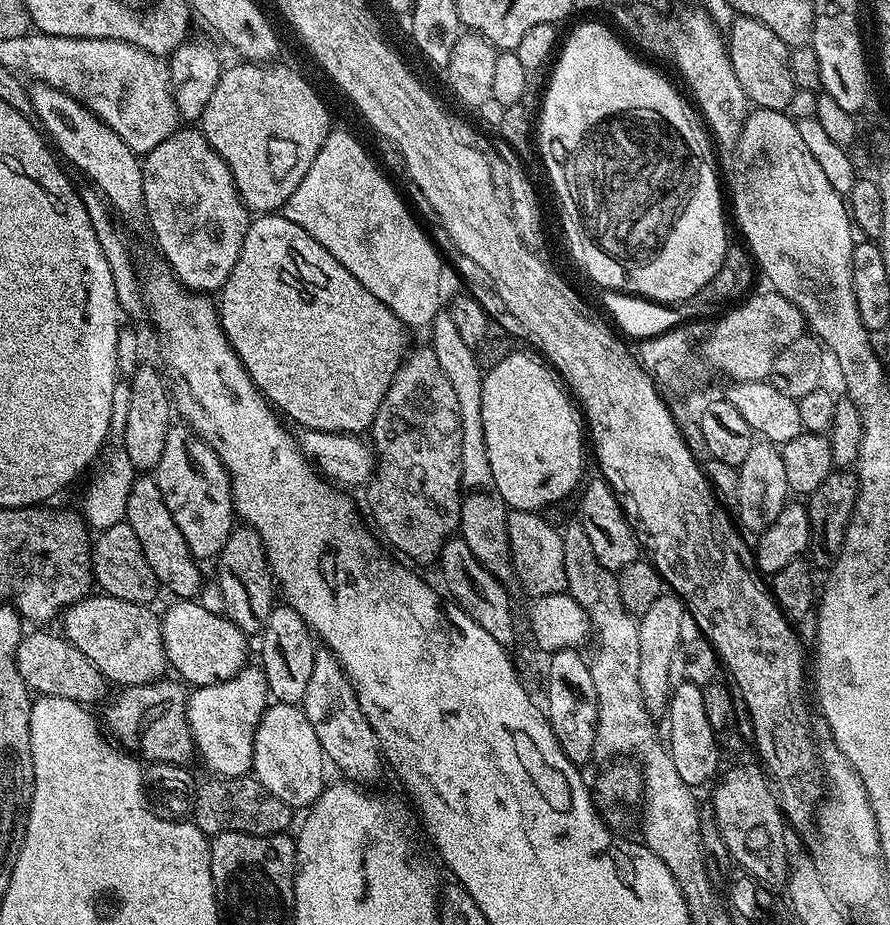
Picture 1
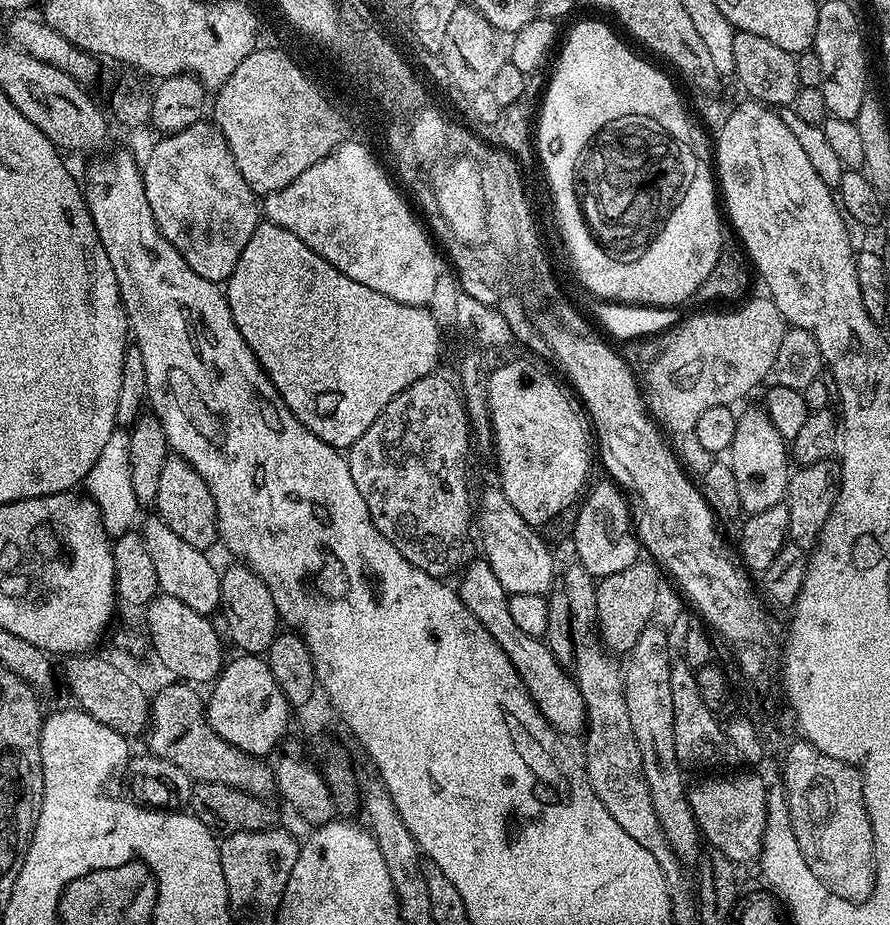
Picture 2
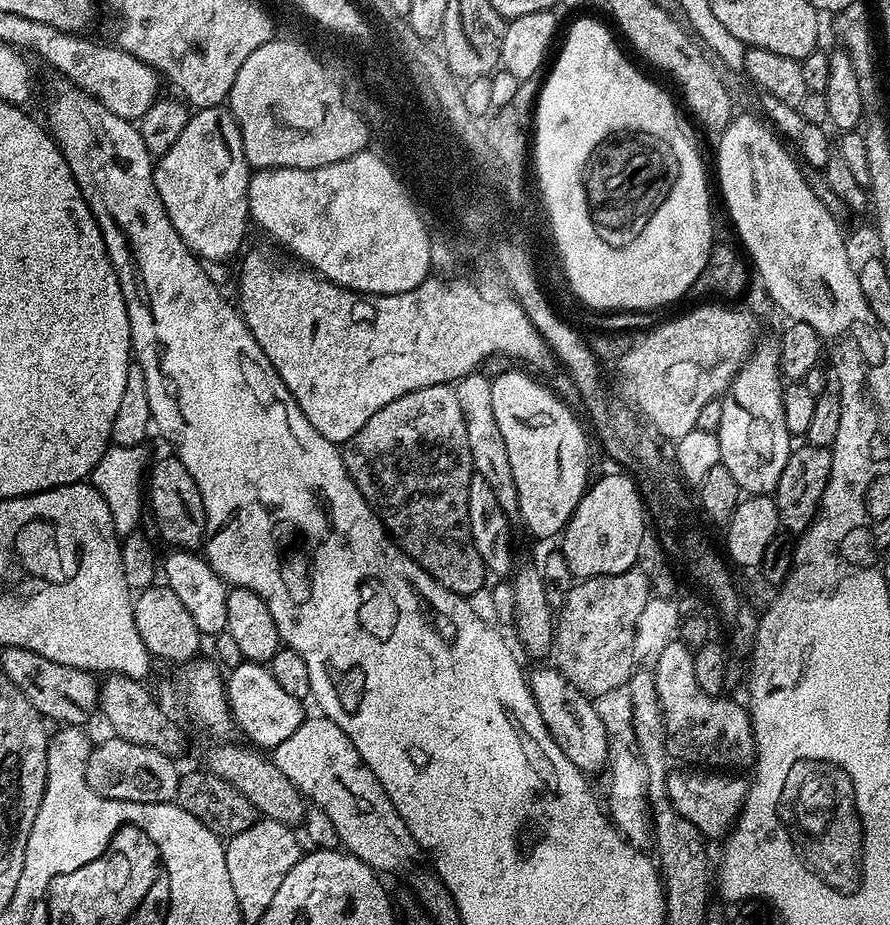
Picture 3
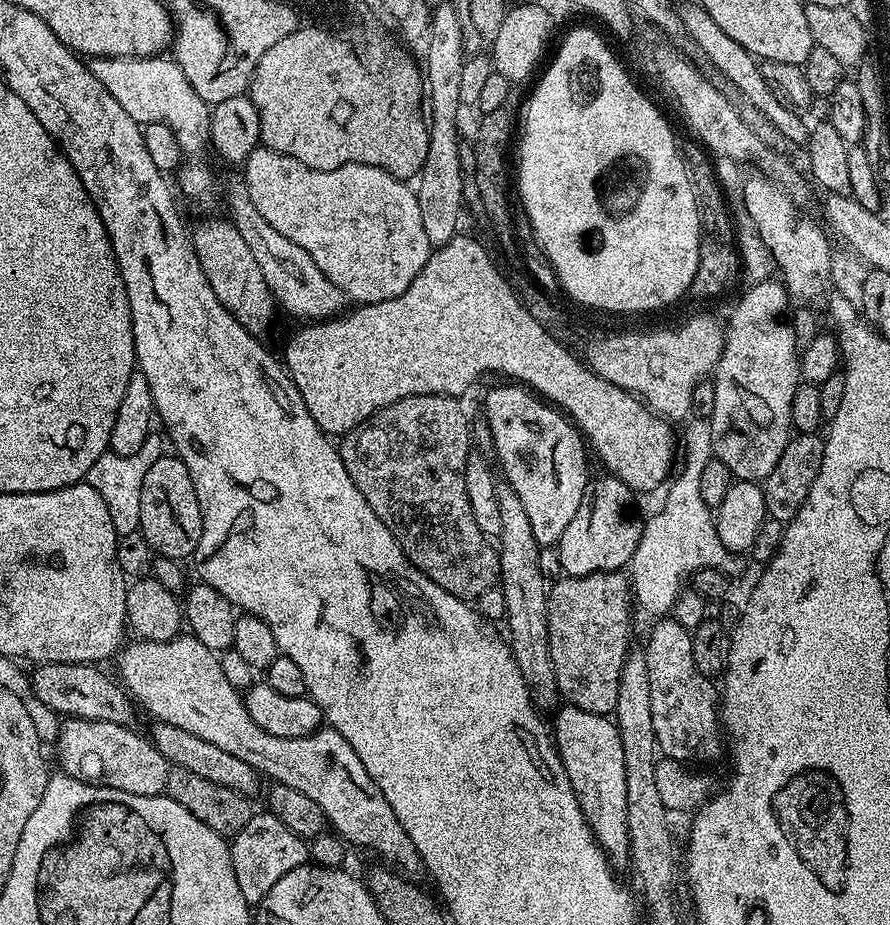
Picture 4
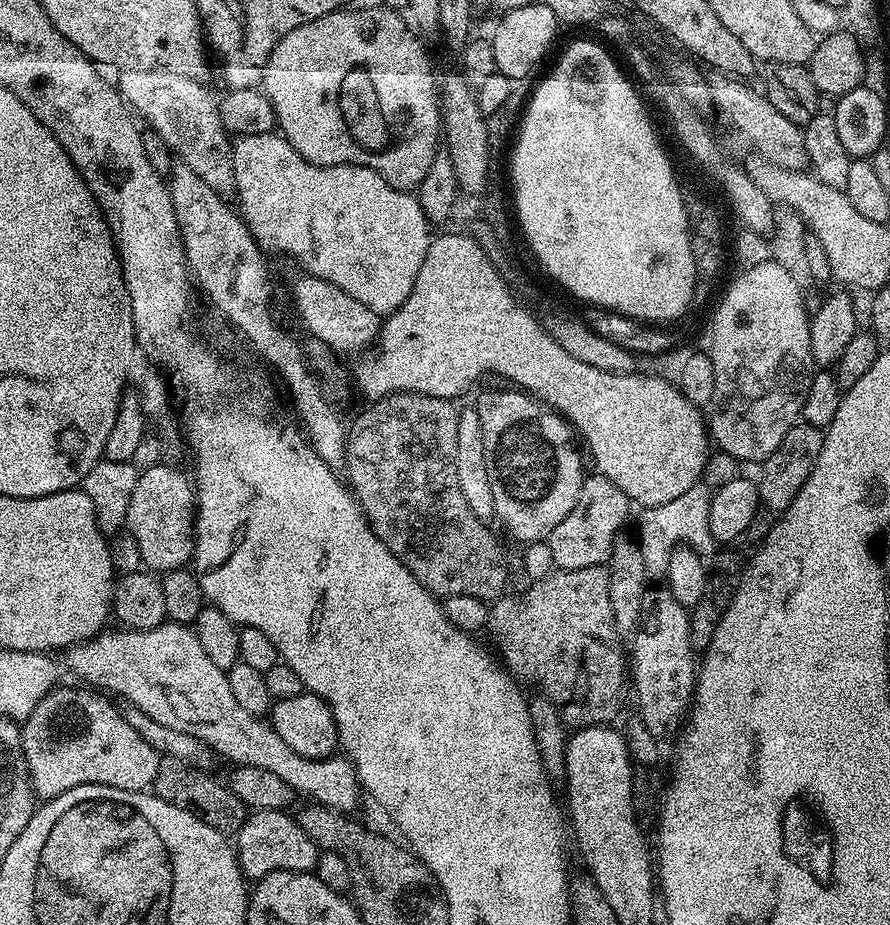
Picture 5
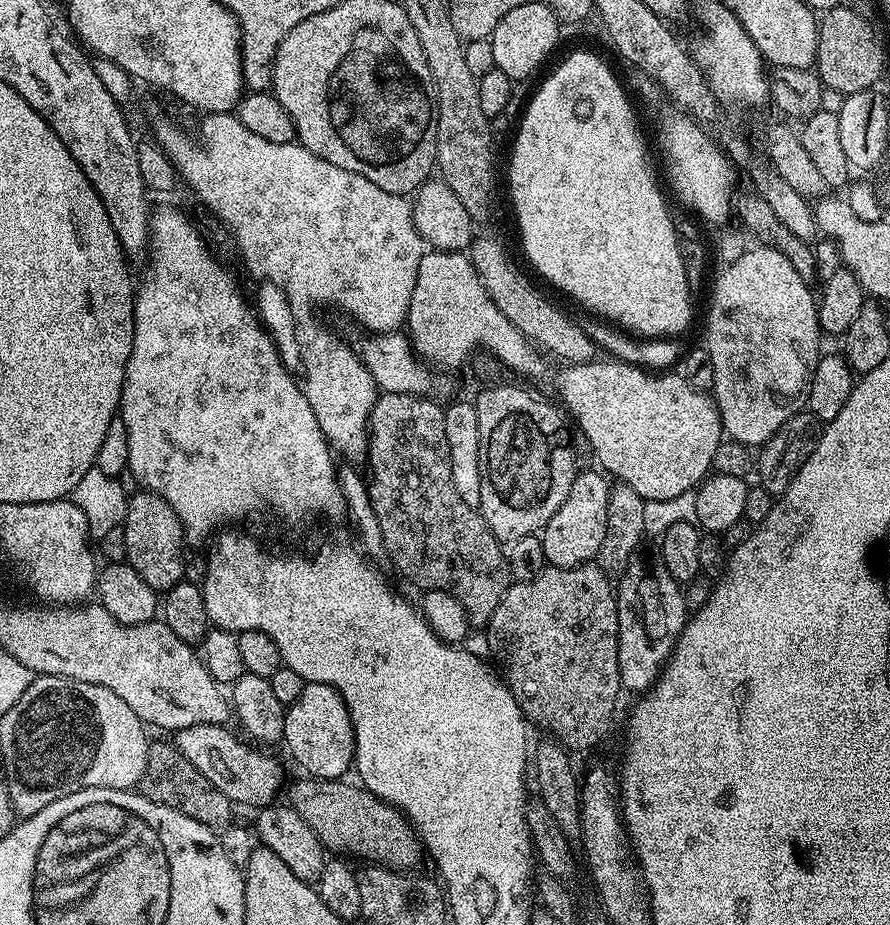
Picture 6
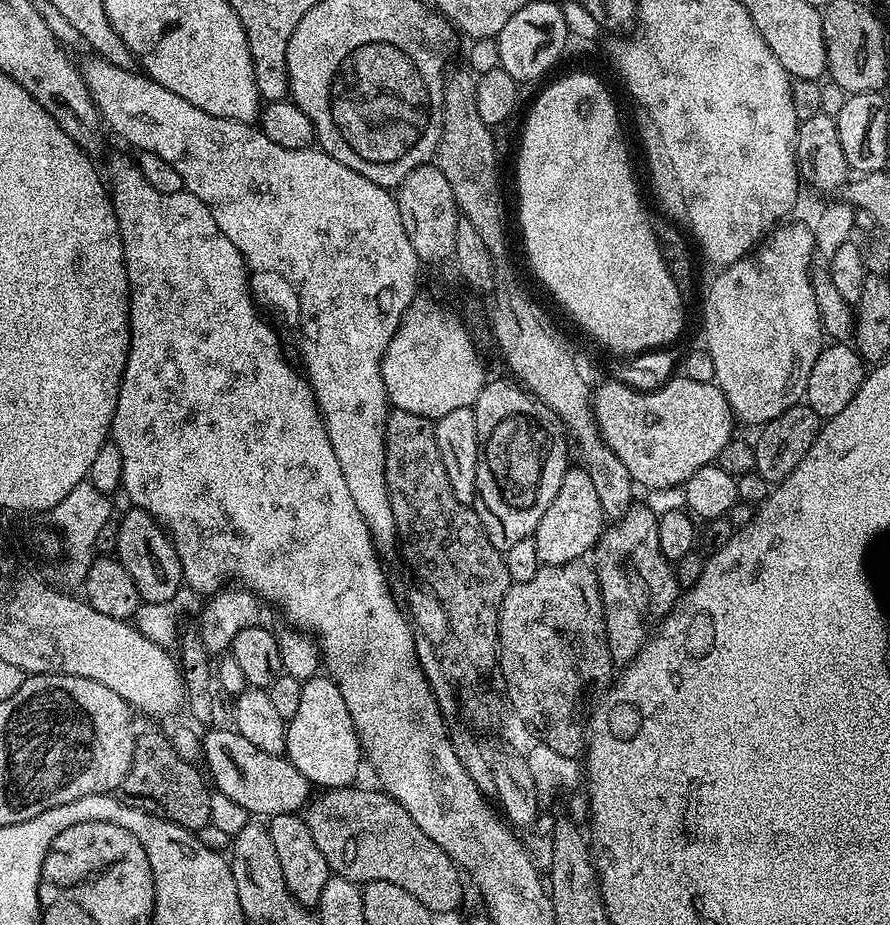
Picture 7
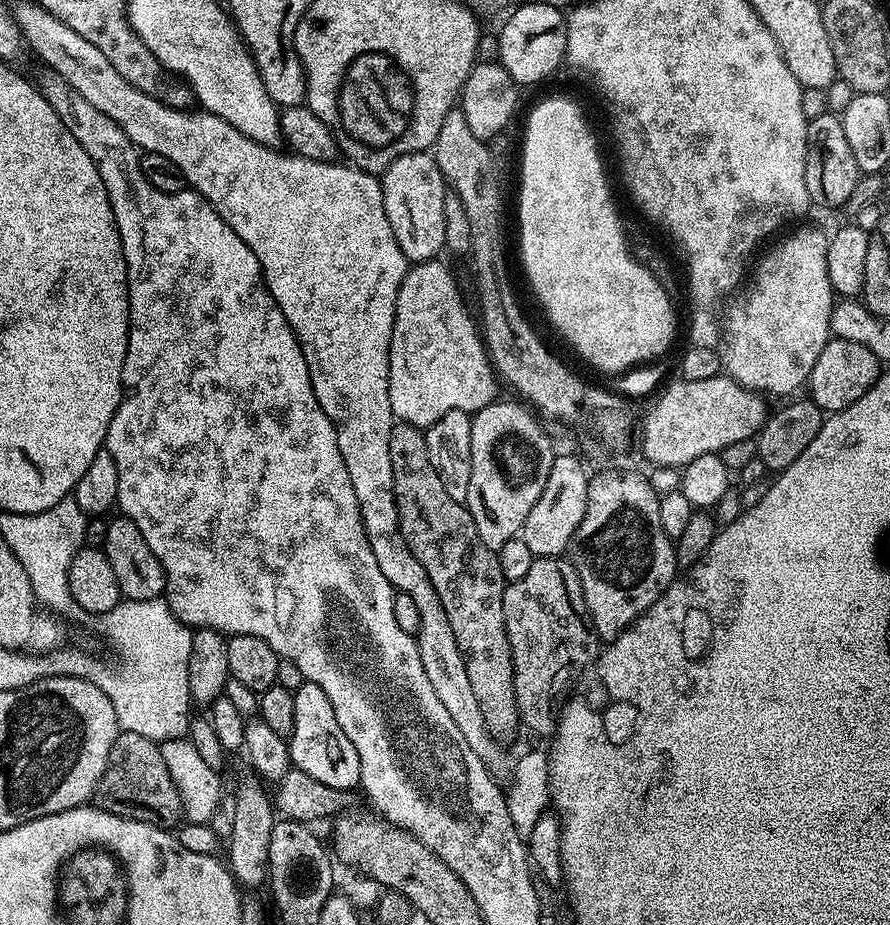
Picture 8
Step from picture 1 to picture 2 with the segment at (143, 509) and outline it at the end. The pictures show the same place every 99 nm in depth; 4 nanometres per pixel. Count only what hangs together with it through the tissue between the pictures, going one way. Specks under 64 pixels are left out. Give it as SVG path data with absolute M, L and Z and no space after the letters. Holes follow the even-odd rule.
M159 514L142 524L142 535L146 542L146 550L150 550L150 558L154 562L154 570L158 570L160 592L170 598L178 598L178 602L190 606L198 614L209 617L220 606L220 573L219 567L212 565L209 553L202 548L190 546L183 538L178 538L170 526L166 526Z

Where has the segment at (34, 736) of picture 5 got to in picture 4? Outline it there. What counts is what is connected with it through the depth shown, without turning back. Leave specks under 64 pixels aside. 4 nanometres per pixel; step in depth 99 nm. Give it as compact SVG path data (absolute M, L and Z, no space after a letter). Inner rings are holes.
M68 718L60 725L54 747L60 759L59 771L76 780L139 796L159 796L168 787L168 760L158 754L147 735L139 736L132 728L105 720Z

